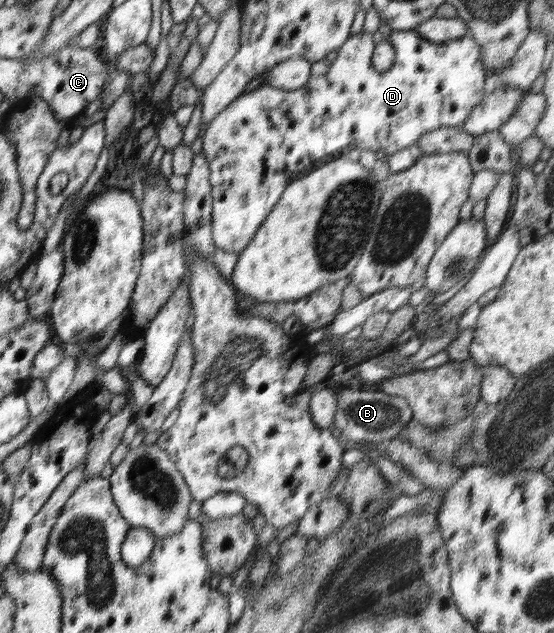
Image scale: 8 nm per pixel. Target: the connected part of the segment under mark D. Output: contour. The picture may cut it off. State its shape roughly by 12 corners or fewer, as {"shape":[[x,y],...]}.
{"shape":[[393,30],[339,47],[301,89],[267,84],[197,146],[212,240],[241,253],[293,179],[461,127],[479,44]]}

